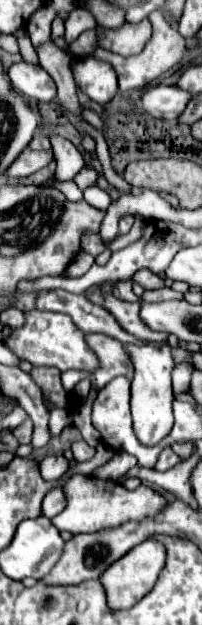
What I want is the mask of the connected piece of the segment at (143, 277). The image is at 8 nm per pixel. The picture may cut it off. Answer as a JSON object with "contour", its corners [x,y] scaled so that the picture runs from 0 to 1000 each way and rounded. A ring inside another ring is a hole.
{"contour":[[[703,430],[703,434],[673,434],[653,450],[673,450],[683,456],[703,456],[723,466],[743,462],[802,462],[812,459],[812,443],[802,440],[762,440],[743,430]]]}

